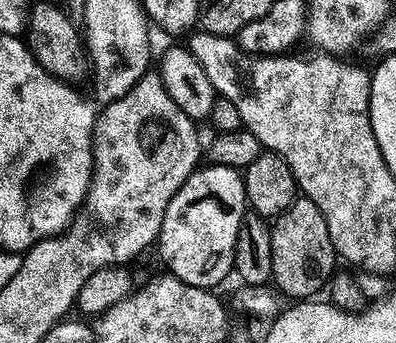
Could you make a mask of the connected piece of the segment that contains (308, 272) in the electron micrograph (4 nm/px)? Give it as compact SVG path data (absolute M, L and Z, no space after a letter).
M298 195L287 209L273 218L270 226L270 238L272 239L272 281L279 294L287 293L292 299L314 299L318 293L327 288L330 278L336 270L336 254L332 247L332 239L328 235L328 223L324 215L320 215L320 207L312 203L307 197Z

